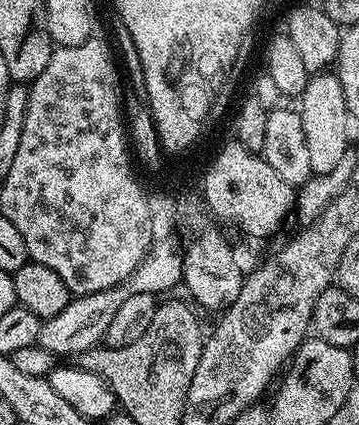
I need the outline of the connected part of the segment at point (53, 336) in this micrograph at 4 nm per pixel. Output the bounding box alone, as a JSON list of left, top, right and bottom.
[38,237,183,356]

